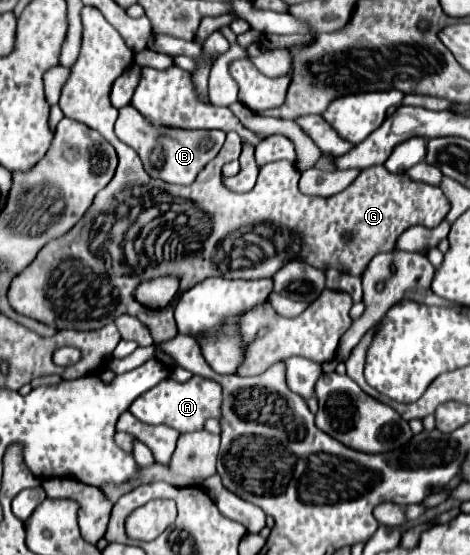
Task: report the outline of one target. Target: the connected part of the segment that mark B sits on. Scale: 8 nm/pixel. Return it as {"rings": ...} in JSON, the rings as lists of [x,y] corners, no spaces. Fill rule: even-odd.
{"rings":[[[131,106],[121,108],[119,118],[115,122],[115,132],[119,140],[127,140],[127,144],[131,144],[137,150],[137,154],[145,162],[145,172],[151,178],[159,178],[169,184],[189,186],[195,182],[197,174],[205,168],[205,164],[219,154],[225,142],[225,132],[181,132],[181,130],[171,132],[171,130],[175,128],[151,128],[145,122],[145,118]]]}

